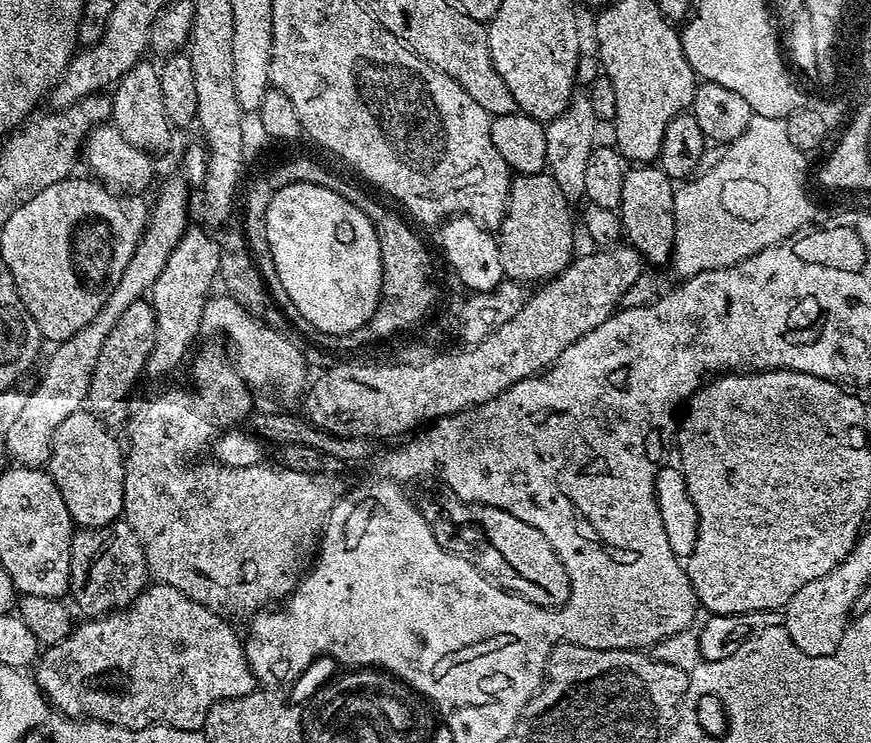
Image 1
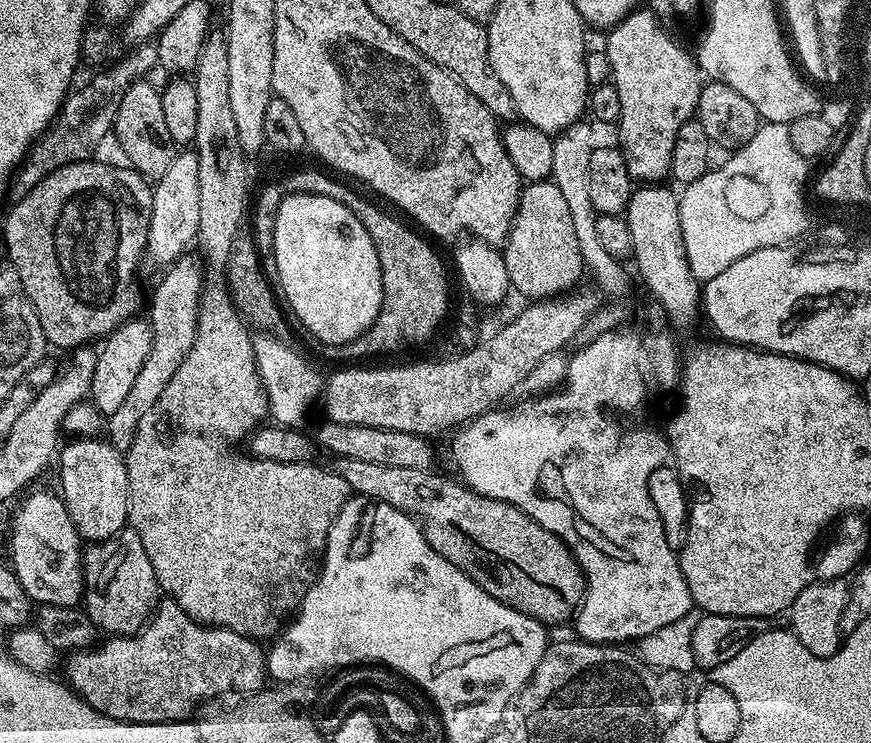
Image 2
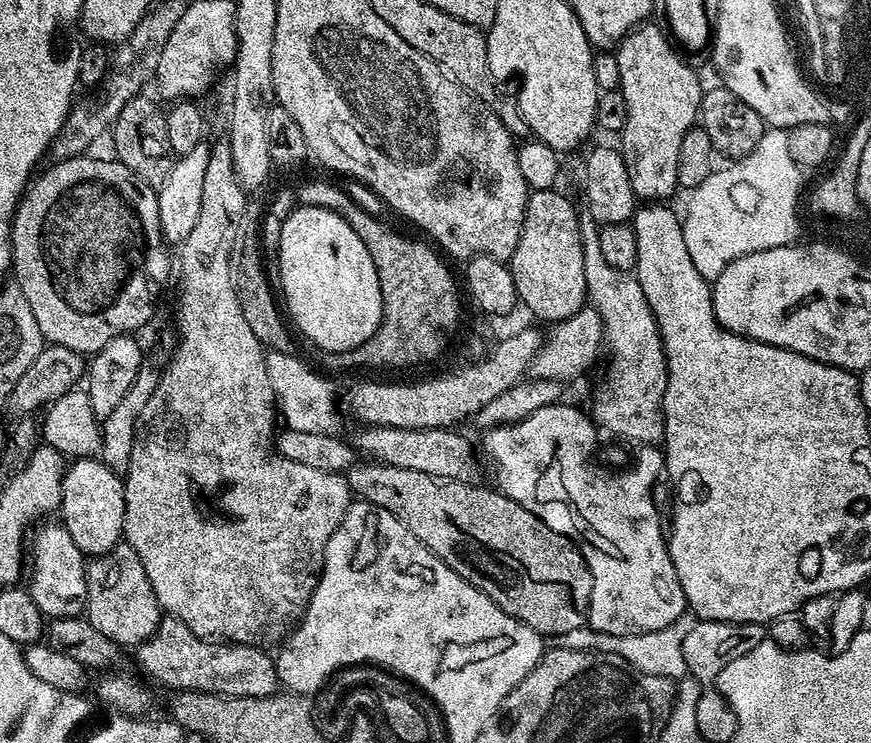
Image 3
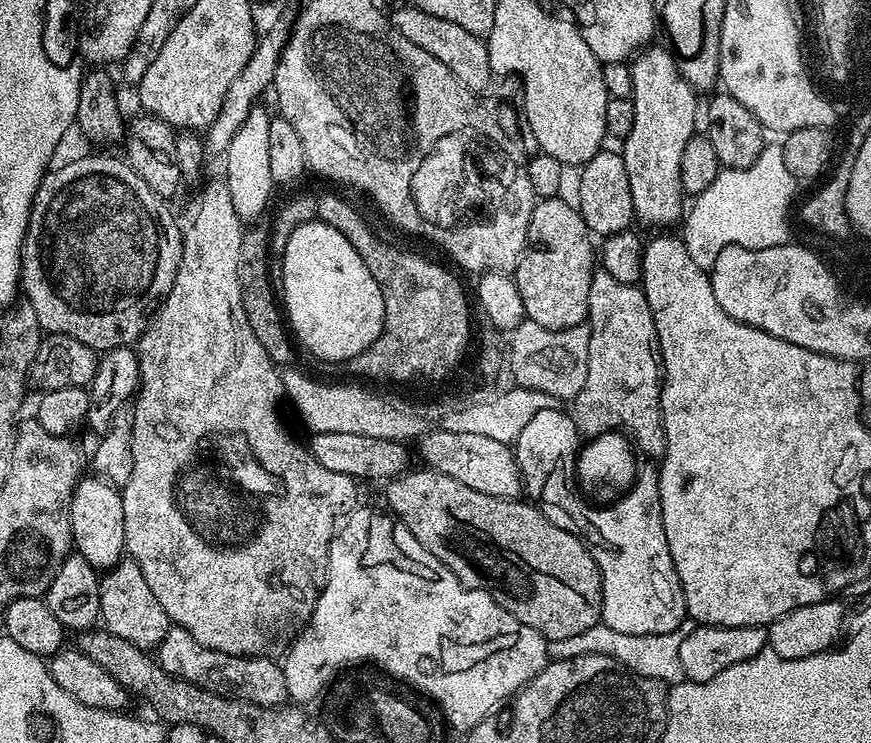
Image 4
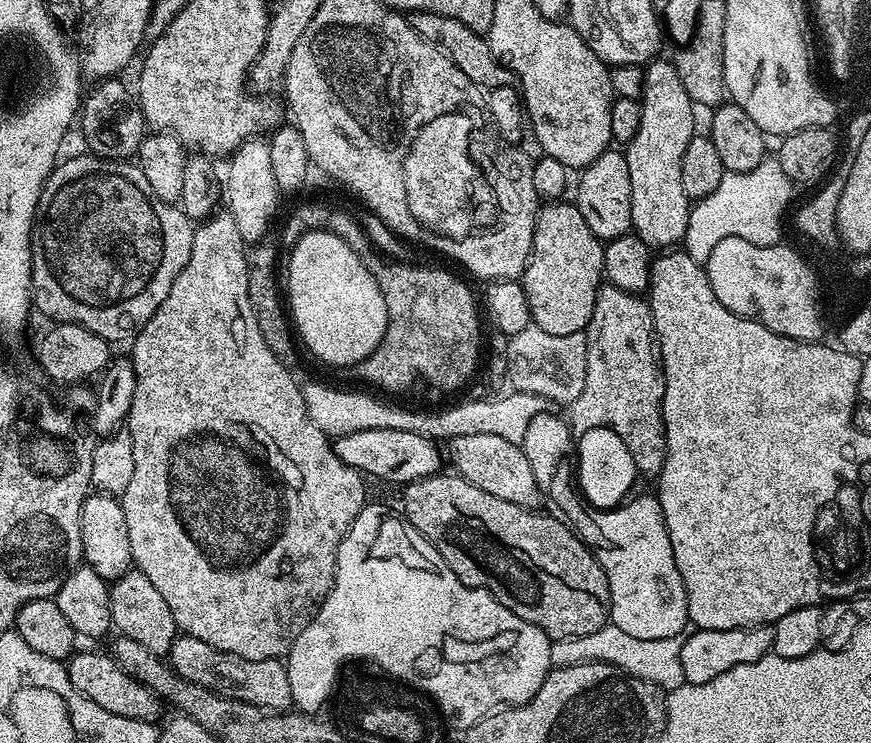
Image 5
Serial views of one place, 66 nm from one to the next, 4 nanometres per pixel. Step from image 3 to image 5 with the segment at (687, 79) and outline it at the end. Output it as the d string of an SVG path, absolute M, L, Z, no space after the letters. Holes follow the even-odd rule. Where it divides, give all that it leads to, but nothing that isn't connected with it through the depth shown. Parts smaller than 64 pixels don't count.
M657 58L644 68L644 92L639 101L642 123L624 152L626 166L630 166L632 226L649 249L672 250L683 241L692 213L686 190L682 190L682 154L686 154L690 138L697 135L697 109L668 58Z

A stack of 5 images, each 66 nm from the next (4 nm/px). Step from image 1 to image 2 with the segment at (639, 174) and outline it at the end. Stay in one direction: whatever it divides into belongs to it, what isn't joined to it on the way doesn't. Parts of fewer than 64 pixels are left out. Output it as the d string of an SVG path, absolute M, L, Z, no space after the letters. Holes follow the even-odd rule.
M648 182L637 187L628 199L626 219L630 226L631 259L636 260L636 272L640 275L641 282L648 287L649 294L656 296L661 310L678 324L694 319L696 312L698 316L702 304L702 288L686 262L679 195L664 186L660 182Z

